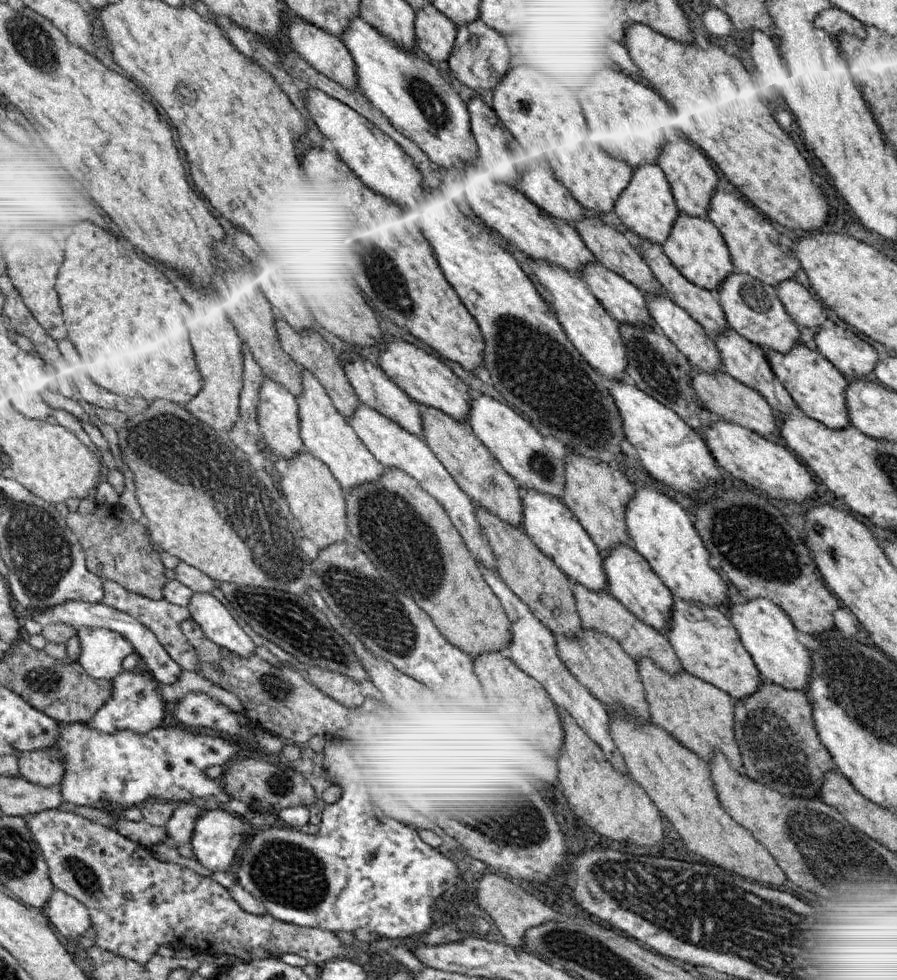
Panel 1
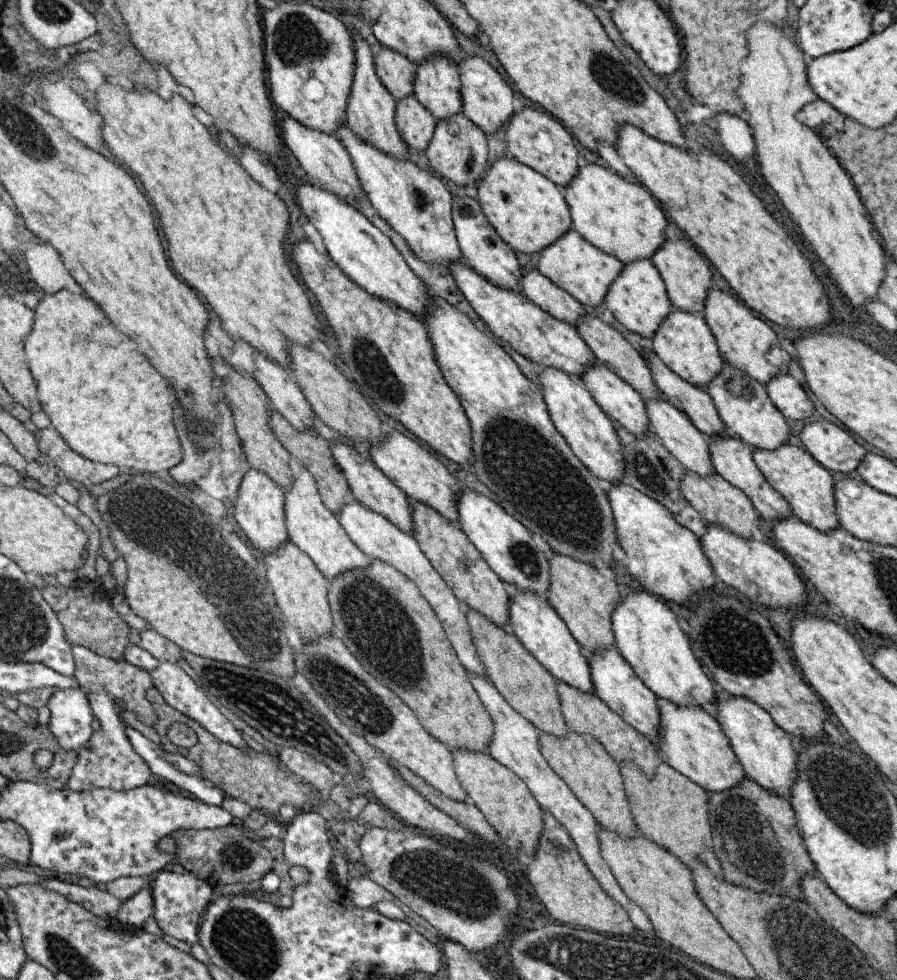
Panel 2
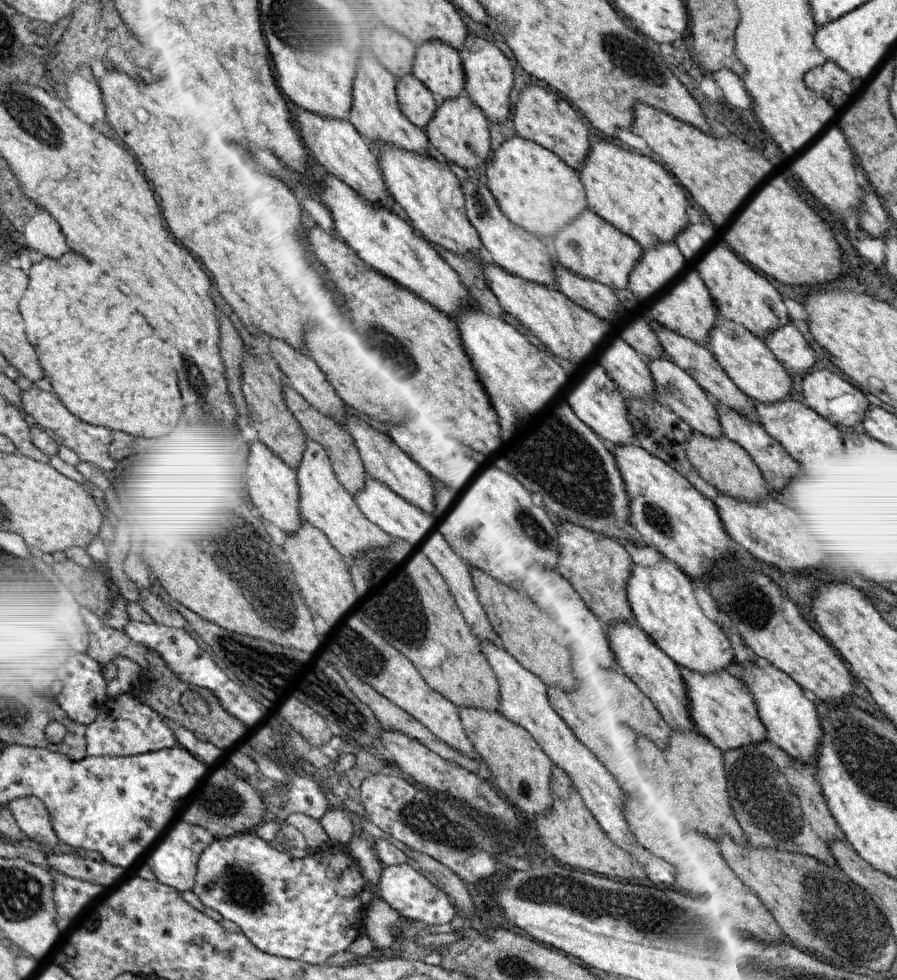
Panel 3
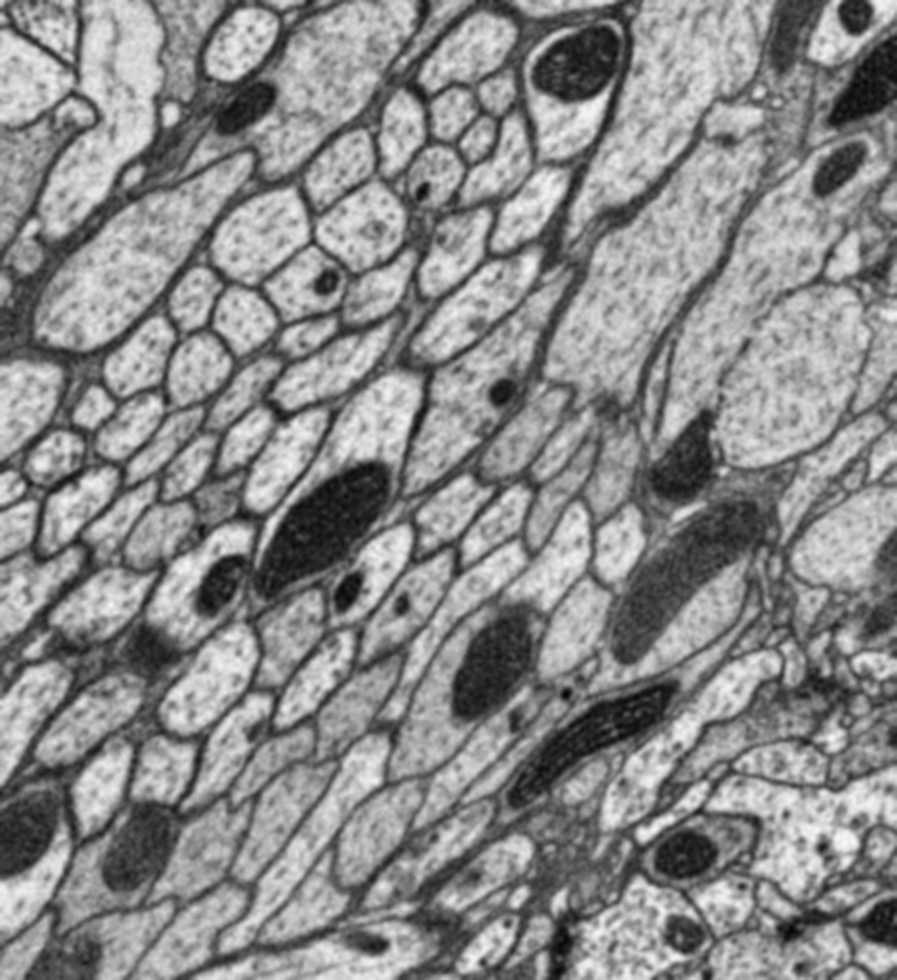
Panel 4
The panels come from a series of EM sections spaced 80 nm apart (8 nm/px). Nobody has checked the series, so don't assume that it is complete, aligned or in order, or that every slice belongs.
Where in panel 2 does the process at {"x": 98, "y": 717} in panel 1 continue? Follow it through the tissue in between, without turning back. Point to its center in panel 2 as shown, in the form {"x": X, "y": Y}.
{"x": 108, "y": 761}

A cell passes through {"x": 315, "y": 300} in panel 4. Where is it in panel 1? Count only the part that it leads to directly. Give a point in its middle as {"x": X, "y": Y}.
{"x": 595, "y": 181}

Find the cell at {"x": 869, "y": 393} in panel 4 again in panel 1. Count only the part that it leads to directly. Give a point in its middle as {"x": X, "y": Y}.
{"x": 33, "y": 259}

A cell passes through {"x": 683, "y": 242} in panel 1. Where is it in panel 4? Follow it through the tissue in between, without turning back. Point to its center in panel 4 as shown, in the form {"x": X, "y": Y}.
{"x": 200, "y": 365}

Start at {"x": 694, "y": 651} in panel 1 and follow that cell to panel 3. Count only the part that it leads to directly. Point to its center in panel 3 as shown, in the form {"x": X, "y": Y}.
{"x": 725, "y": 712}

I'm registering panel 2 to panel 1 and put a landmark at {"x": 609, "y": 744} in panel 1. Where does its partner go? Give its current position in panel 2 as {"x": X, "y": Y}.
{"x": 577, "y": 827}

